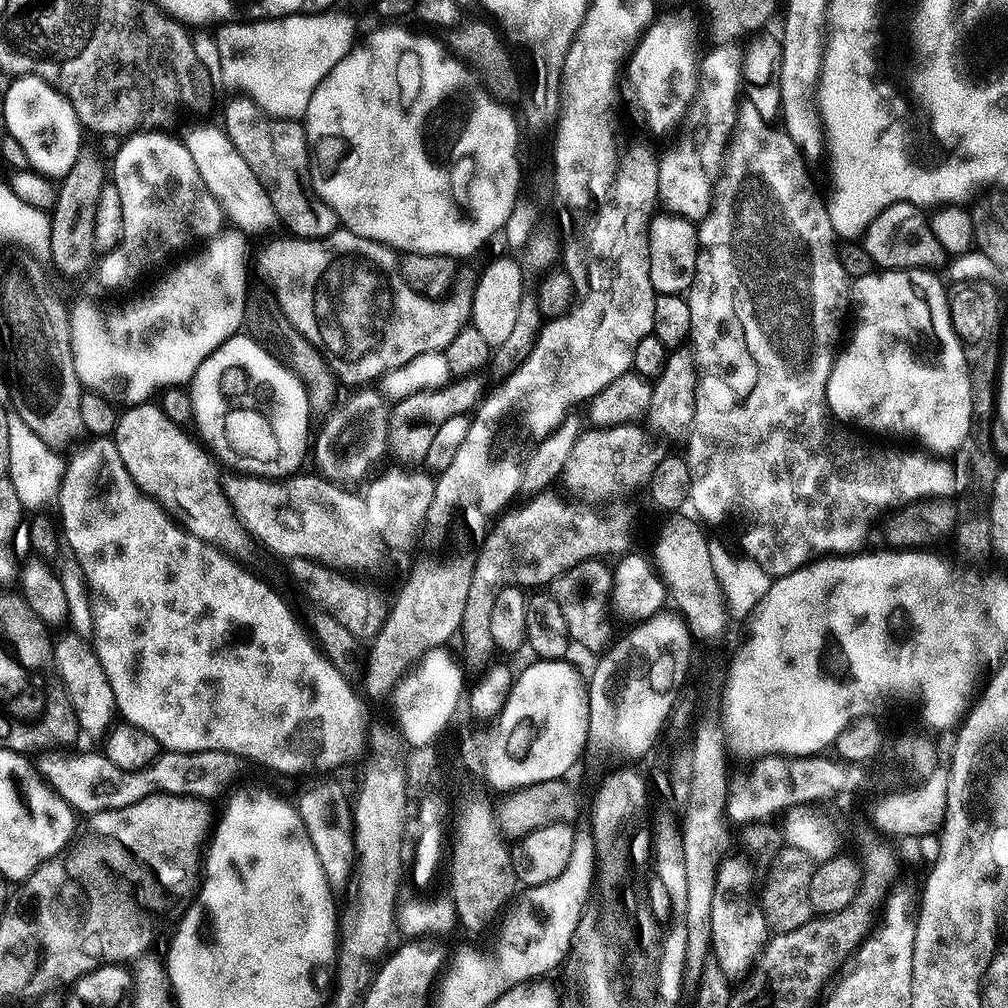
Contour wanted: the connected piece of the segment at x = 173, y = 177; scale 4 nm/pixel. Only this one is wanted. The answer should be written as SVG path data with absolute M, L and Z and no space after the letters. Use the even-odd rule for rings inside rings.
M145 130L133 132L123 141L110 164L110 184L118 190L118 199L122 201L122 234L120 243L110 252L99 257L96 276L104 288L128 288L147 268L156 268L167 256L175 254L179 248L187 246L191 240L207 242L219 234L226 224L226 217L220 204L206 190L190 150L186 150L183 139L175 140L172 134L164 130Z

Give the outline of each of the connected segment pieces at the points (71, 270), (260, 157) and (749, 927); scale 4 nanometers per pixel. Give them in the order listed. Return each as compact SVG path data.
M88 150L81 151L80 157L70 166L70 170L59 181L56 189L56 206L51 209L50 219L50 250L51 260L56 262L57 268L68 274L80 274L91 269L94 264L94 214L98 214L98 202L100 201L100 191L106 187L106 168L100 165L100 160L94 153Z
M237 95L224 108L222 127L230 142L246 158L246 166L254 170L258 182L266 190L276 211L277 221L289 228L293 237L302 240L317 240L335 232L338 221L334 210L318 198L312 189L312 174L308 159L308 139L300 120L283 120L267 116L263 110L246 96Z
M729 855L718 866L717 881L714 883L713 906L710 909L710 934L712 935L710 956L717 966L720 967L722 974L726 974L729 982L743 981L745 979L743 976L751 968L753 971L754 965L760 959L760 953L764 951L764 945L770 939L768 923L760 910L757 897L754 895L754 884L752 888L752 868L747 864L749 861L743 855L740 856Z

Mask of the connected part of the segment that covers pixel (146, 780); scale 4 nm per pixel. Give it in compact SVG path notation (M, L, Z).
M202 750L201 752L161 751L160 757L148 768L137 772L118 770L99 751L84 752L81 756L72 754L44 754L39 757L38 771L45 777L66 803L80 814L95 814L106 810L118 810L130 806L148 796L197 796L199 800L215 801L215 796L223 797L228 787L243 774L245 761L222 750Z

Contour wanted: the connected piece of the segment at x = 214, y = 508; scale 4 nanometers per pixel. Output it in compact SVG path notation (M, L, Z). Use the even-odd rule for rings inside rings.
M145 402L143 404L134 404L128 407L125 407L123 411L119 413L117 422L116 422L116 431L114 433L115 439L118 441L118 447L120 453L122 454L122 462L126 466L126 470L130 470L130 478L134 478L134 482L138 485L139 488L143 490L145 494L151 496L173 520L179 522L190 534L194 534L199 538L199 540L204 540L208 544L215 544L217 548L231 554L233 557L240 558L240 555L243 552L248 552L252 548L252 543L254 544L253 537L250 535L247 528L245 528L243 521L240 519L240 515L236 513L235 506L233 506L230 498L228 497L226 491L225 481L220 480L220 472L216 467L218 467L217 461L213 459L210 455L209 449L205 447L199 439L190 437L184 433L185 429L181 425L176 424L169 416L164 412L163 407L156 402Z

